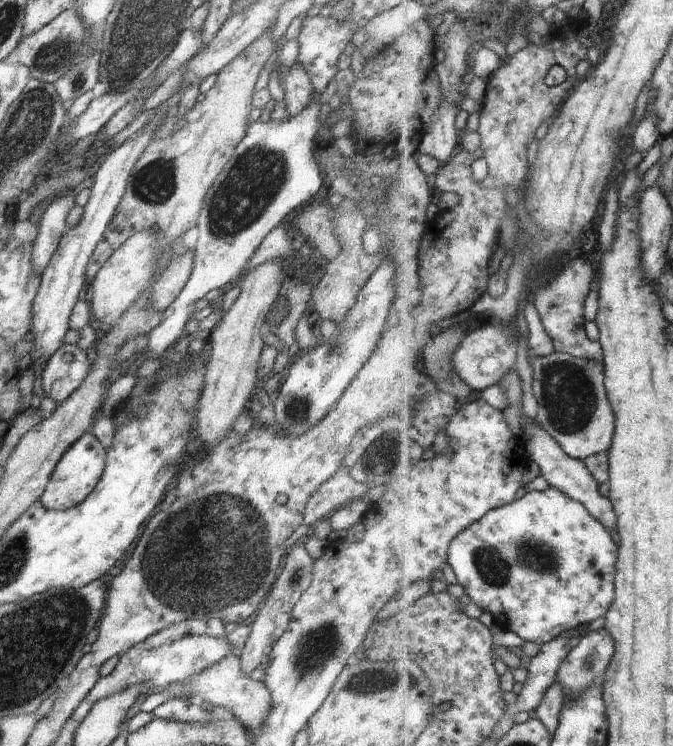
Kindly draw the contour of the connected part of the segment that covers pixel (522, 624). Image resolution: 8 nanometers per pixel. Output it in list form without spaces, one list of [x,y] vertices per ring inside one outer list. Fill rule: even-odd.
[[[549,486],[545,491],[531,491],[526,493],[523,498],[507,504],[503,507],[491,510],[481,521],[476,521],[468,529],[463,530],[450,545],[449,564],[456,572],[457,578],[465,592],[480,606],[482,610],[490,612],[494,616],[494,621],[501,628],[516,632],[526,641],[534,641],[543,645],[560,637],[560,634],[579,628],[587,622],[594,622],[602,616],[607,616],[609,610],[616,600],[616,564],[620,556],[620,546],[616,544],[614,536],[610,530],[604,526],[591,512],[587,506],[572,498],[569,494],[559,488]]]

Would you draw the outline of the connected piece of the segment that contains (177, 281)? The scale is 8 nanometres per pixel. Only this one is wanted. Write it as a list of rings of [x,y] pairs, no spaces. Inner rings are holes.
[[[188,249],[169,262],[160,278],[153,284],[149,301],[151,309],[163,312],[177,299],[190,278],[194,252],[195,249]]]

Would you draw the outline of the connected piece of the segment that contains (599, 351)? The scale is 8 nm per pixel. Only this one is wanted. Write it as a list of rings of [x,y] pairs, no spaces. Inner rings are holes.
[[[582,258],[572,260],[562,270],[555,274],[551,281],[536,290],[537,307],[543,318],[544,326],[554,339],[557,352],[570,353],[577,357],[589,359],[604,359],[603,344],[593,341],[586,334],[586,300],[592,292],[592,284],[597,277],[594,266]]]

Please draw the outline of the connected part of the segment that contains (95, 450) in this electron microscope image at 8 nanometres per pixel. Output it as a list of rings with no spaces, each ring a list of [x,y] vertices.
[[[92,434],[79,438],[63,455],[55,466],[50,480],[40,500],[49,511],[67,511],[78,506],[98,484],[105,469],[105,448]]]

